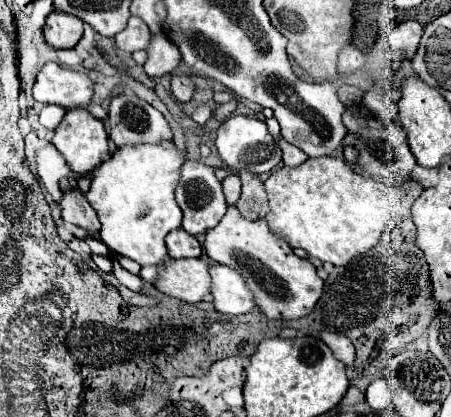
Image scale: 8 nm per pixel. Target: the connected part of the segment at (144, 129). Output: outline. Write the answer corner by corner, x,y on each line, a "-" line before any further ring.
126,94
112,98
106,128
118,148
172,140
172,128
166,118
144,100

